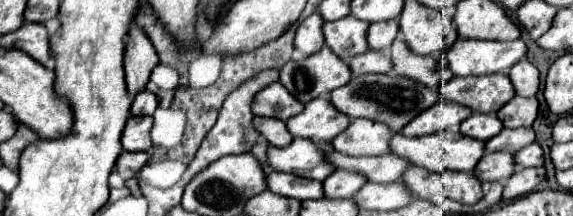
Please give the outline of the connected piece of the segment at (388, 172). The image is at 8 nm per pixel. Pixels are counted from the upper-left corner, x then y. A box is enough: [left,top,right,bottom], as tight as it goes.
[320,144,410,182]

